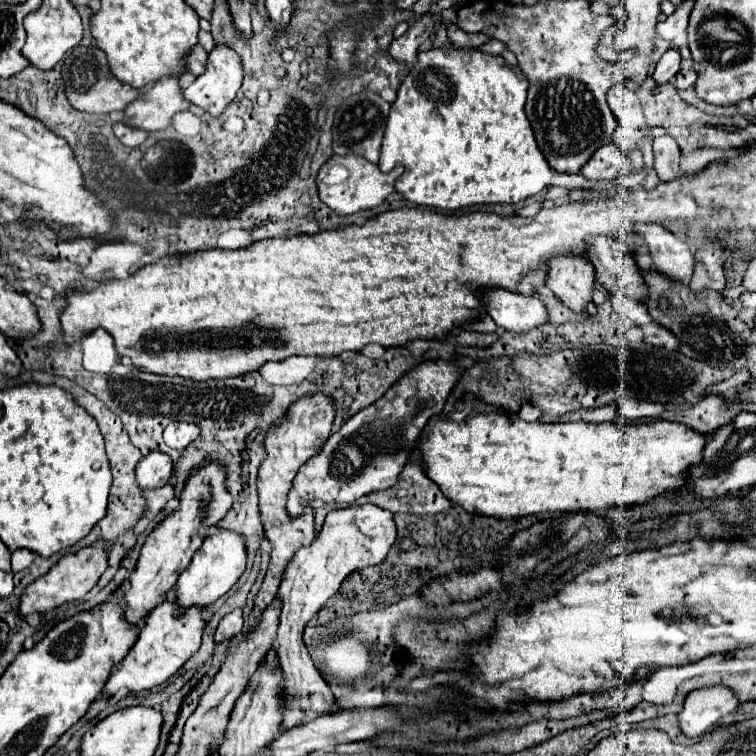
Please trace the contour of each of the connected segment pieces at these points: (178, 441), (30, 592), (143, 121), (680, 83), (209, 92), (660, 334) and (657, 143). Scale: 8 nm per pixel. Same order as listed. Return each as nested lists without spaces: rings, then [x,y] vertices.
[[[174,421],[164,429],[164,443],[172,449],[186,449],[196,437],[198,437],[200,429],[194,423],[182,423],[182,421]]]
[[[92,545],[86,547],[82,551],[78,551],[76,555],[66,555],[58,561],[58,565],[54,565],[46,575],[42,575],[40,579],[36,579],[34,583],[30,583],[22,597],[20,597],[20,617],[26,617],[28,613],[48,613],[64,603],[72,603],[72,601],[80,601],[84,599],[84,595],[98,583],[100,575],[106,571],[106,549],[104,545]]]
[[[162,77],[144,95],[132,101],[122,111],[122,123],[130,127],[140,127],[144,131],[166,129],[172,117],[180,111],[186,111],[190,103],[180,93],[180,83],[176,77]]]
[[[684,67],[678,71],[676,79],[674,79],[674,87],[680,91],[680,89],[688,89],[696,83],[696,71],[692,67]]]
[[[216,45],[208,55],[206,73],[196,77],[194,83],[184,89],[184,97],[212,117],[220,117],[236,97],[242,85],[242,75],[240,57],[232,49]]]
[[[650,323],[650,325],[644,325],[644,341],[650,343],[650,345],[656,345],[656,347],[666,347],[666,349],[676,349],[678,347],[678,339],[668,333],[666,327],[660,327],[658,323]]]
[[[658,137],[654,139],[654,167],[658,171],[660,181],[672,181],[676,177],[684,177],[686,173],[680,171],[680,147],[670,137]]]

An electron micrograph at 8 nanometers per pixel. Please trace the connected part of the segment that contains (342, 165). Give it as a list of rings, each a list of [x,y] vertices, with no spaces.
[[[332,155],[316,175],[318,195],[320,195],[320,201],[330,209],[334,209],[338,215],[352,215],[358,211],[366,211],[366,209],[378,207],[394,191],[394,183],[402,171],[404,167],[396,165],[390,173],[382,173],[378,165],[368,163],[360,155],[344,155],[344,157]]]

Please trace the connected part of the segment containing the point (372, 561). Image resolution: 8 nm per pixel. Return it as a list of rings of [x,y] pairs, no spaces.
[[[358,505],[348,509],[334,509],[328,513],[322,531],[312,541],[310,547],[302,547],[294,559],[288,563],[288,571],[280,583],[282,613],[278,627],[278,647],[276,655],[284,671],[284,681],[288,683],[288,703],[290,707],[302,707],[306,711],[304,723],[328,715],[334,705],[334,695],[328,683],[322,679],[314,667],[308,649],[302,641],[302,631],[306,623],[324,607],[324,603],[334,597],[340,589],[340,583],[354,571],[360,571],[368,565],[378,565],[390,551],[396,541],[394,515],[376,505]]]

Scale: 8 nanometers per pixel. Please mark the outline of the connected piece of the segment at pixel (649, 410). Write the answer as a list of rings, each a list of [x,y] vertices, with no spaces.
[[[620,397],[618,401],[618,411],[628,417],[628,419],[646,419],[646,417],[658,417],[664,407],[660,403],[652,401],[640,401],[634,397]]]

